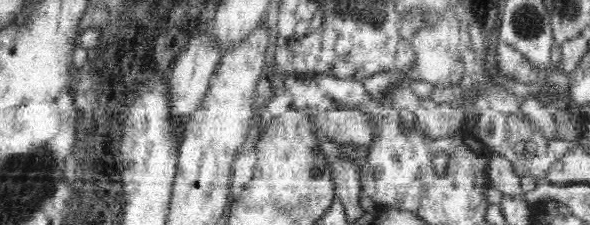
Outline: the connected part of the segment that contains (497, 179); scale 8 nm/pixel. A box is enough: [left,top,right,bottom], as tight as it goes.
[489,152,525,199]

